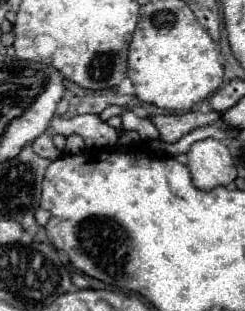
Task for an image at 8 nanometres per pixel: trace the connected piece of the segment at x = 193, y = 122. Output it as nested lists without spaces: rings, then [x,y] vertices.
[[[187,112],[187,114],[171,114],[171,116],[149,116],[149,120],[157,126],[163,142],[177,142],[183,134],[189,134],[199,126],[221,122],[221,114],[219,112],[209,112],[209,114]]]

